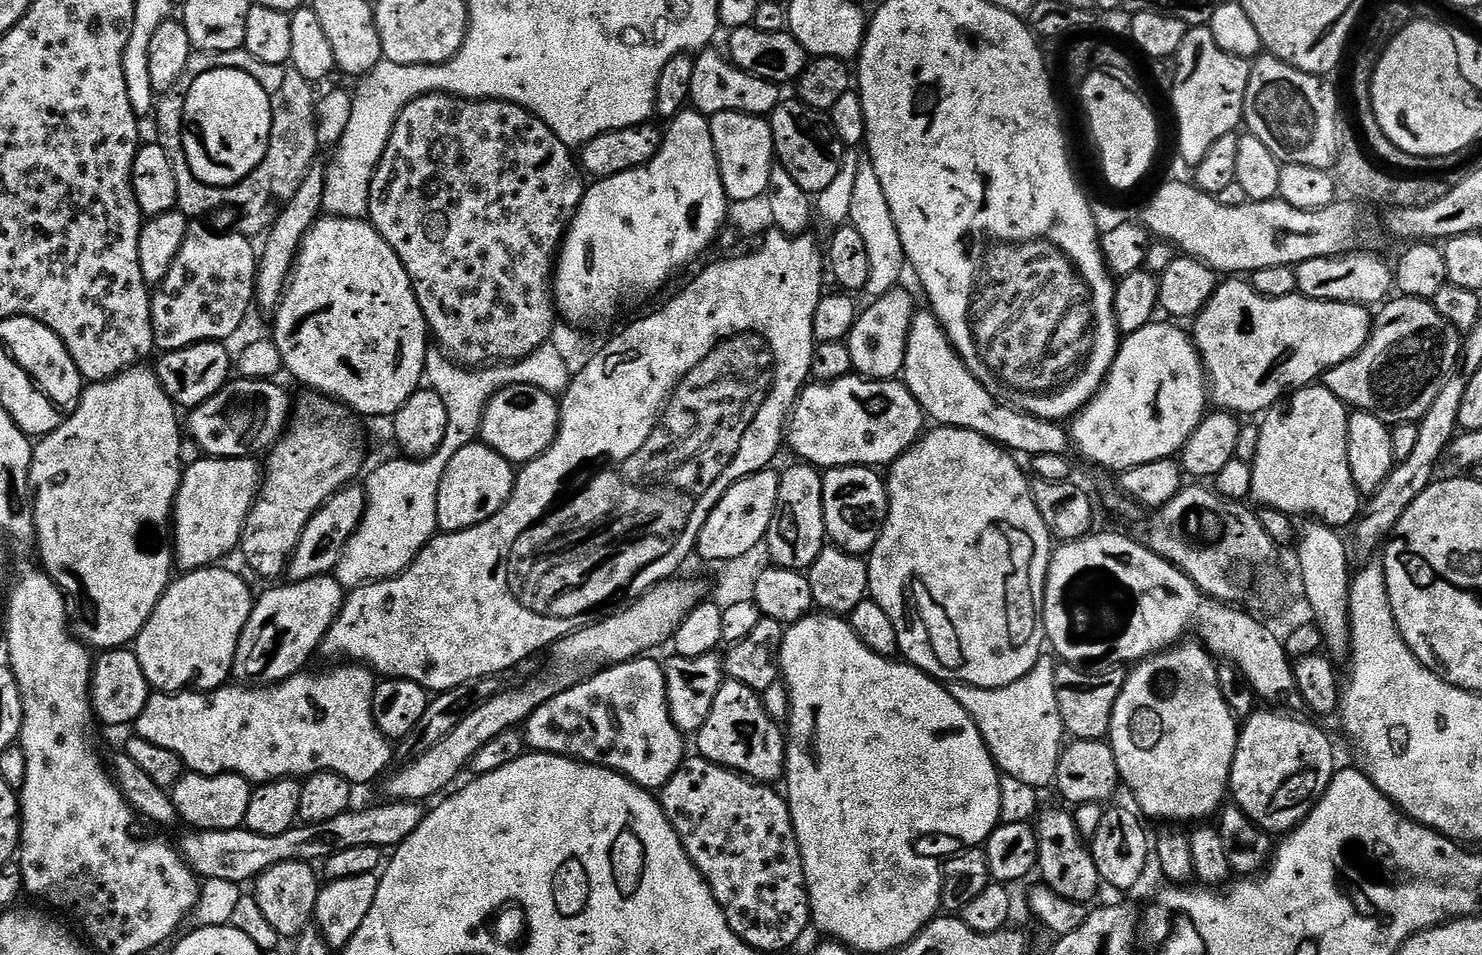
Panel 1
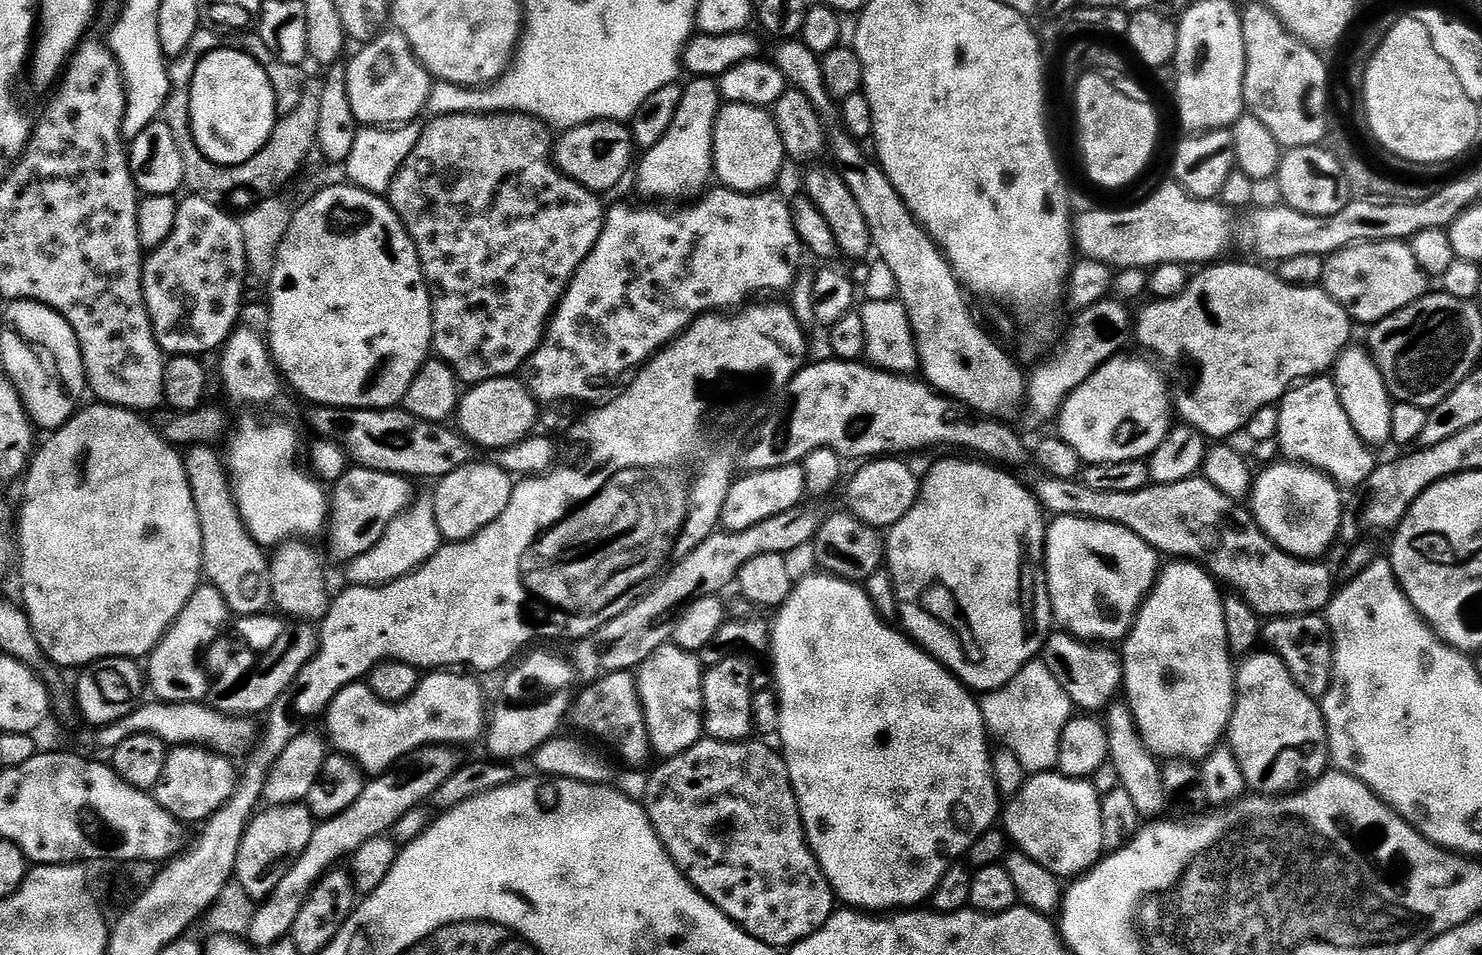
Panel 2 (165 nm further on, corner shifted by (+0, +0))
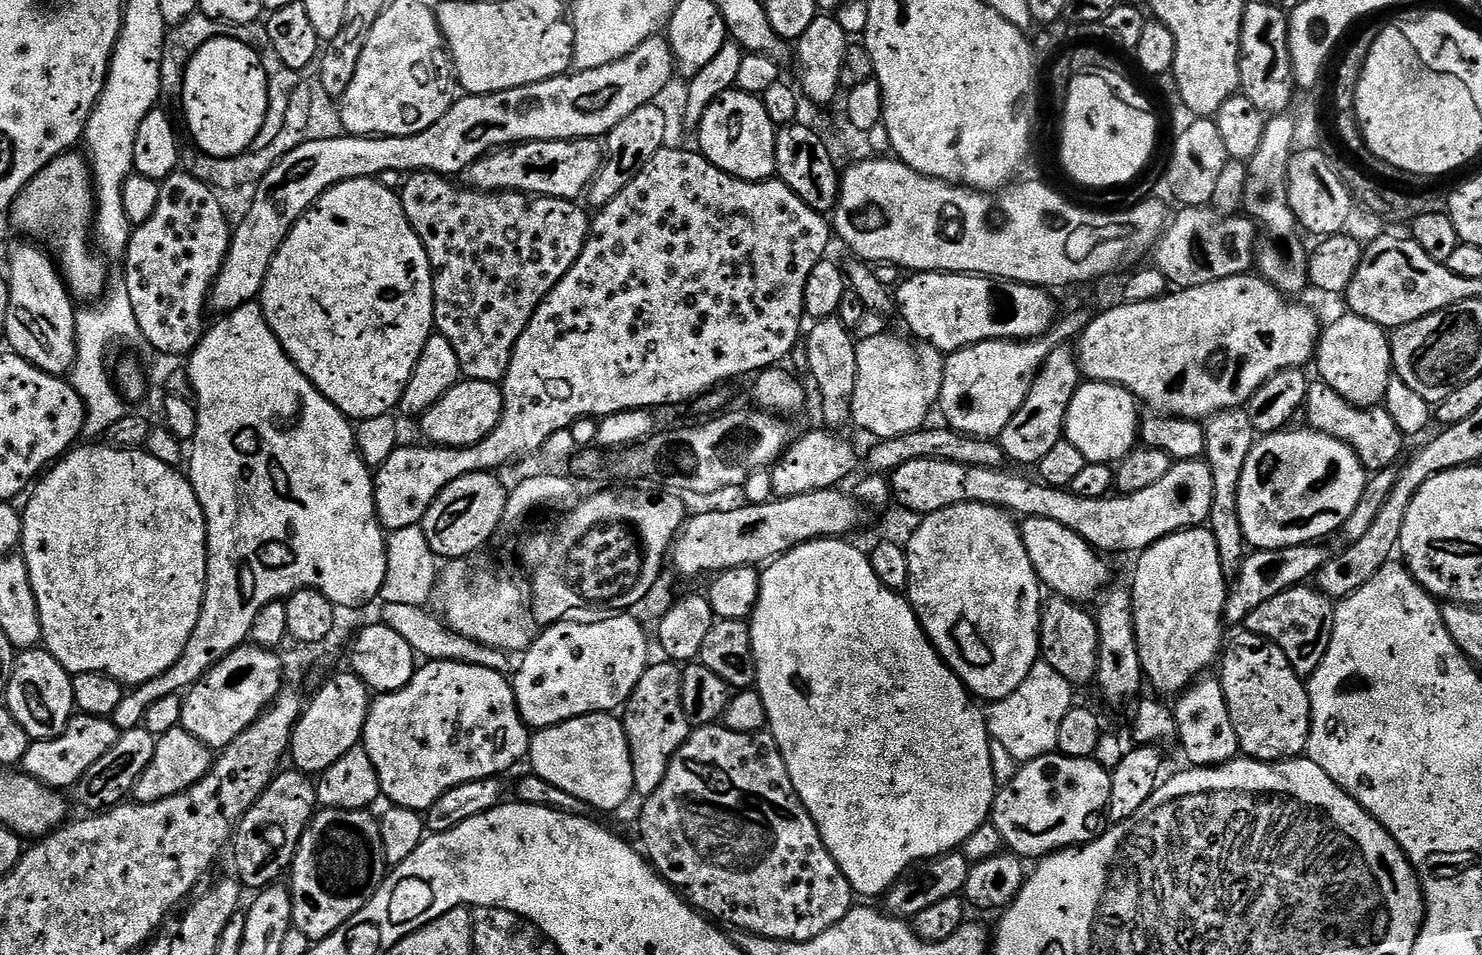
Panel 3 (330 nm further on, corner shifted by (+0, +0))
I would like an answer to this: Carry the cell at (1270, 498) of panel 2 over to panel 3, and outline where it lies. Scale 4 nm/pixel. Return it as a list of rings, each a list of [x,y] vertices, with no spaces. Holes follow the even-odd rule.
[[[1292,431],[1257,439],[1236,486],[1244,539],[1256,550],[1311,544],[1339,533],[1368,485],[1369,469],[1349,444],[1324,432]]]

